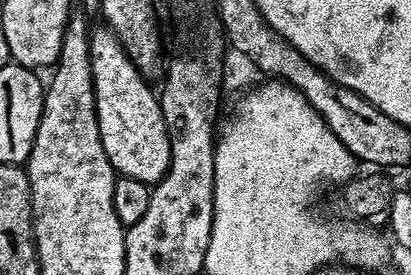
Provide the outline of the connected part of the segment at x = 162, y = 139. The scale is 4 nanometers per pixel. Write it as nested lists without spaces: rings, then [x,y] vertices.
[[[107,27],[101,29],[93,28],[90,33],[90,63],[92,64],[92,78],[94,79],[94,103],[96,104],[96,114],[98,115],[98,135],[102,135],[102,147],[106,151],[106,159],[110,159],[112,168],[116,170],[121,177],[129,177],[130,179],[138,179],[142,183],[146,183],[150,187],[160,181],[170,167],[170,135],[166,131],[166,123],[162,119],[162,107],[157,90],[151,89],[149,82],[134,67],[134,63],[130,63],[130,59],[126,55],[122,43],[118,43],[116,34]]]

